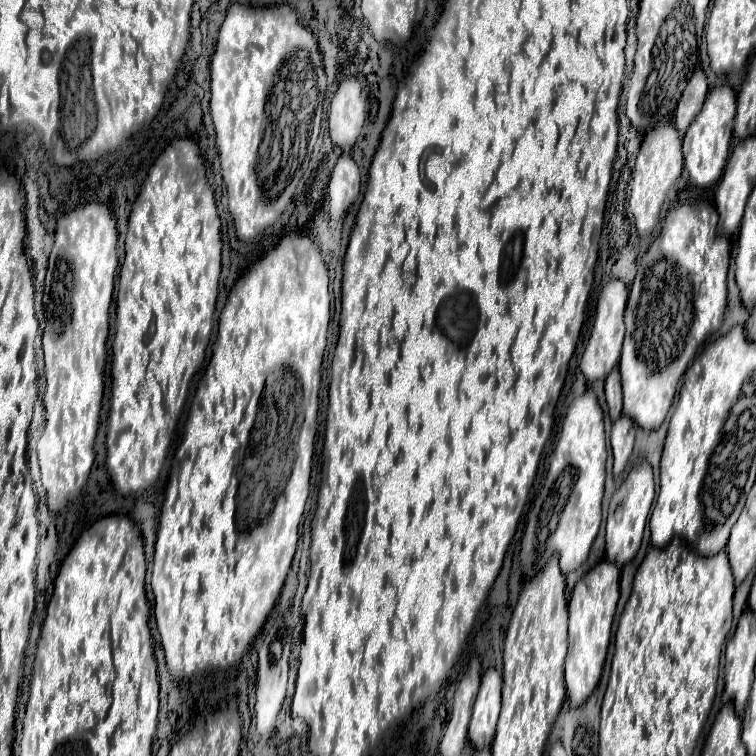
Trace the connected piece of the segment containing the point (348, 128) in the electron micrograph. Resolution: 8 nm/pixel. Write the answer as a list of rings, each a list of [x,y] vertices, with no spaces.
[[[354,76],[342,78],[328,110],[330,138],[338,148],[352,148],[366,120],[362,86]]]

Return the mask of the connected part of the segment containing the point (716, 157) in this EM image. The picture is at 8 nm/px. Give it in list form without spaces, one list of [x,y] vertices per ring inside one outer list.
[[[716,86],[706,96],[706,104],[702,106],[702,112],[694,118],[694,124],[686,130],[684,142],[682,142],[682,154],[684,154],[684,168],[690,174],[690,184],[698,188],[710,188],[714,186],[722,172],[728,158],[730,148],[730,136],[736,116],[736,94],[730,86]]]

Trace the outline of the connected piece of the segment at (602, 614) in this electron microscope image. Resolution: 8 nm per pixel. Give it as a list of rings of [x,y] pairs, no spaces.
[[[602,560],[586,576],[582,576],[576,582],[574,592],[570,596],[570,602],[568,602],[570,626],[568,626],[568,656],[566,656],[566,696],[574,706],[584,704],[600,680],[602,666],[604,666],[606,652],[608,652],[608,644],[610,644],[612,620],[614,620],[618,598],[620,598],[618,580],[620,580],[618,566],[610,560]]]

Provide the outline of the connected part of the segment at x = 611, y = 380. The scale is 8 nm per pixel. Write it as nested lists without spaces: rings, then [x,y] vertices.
[[[614,368],[604,384],[604,394],[606,394],[606,402],[608,402],[608,414],[610,420],[620,418],[622,414],[622,390],[620,390],[620,374],[618,368]]]

